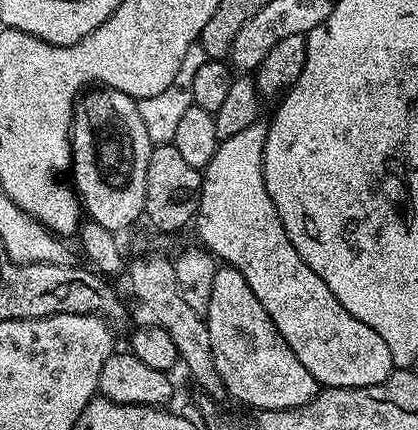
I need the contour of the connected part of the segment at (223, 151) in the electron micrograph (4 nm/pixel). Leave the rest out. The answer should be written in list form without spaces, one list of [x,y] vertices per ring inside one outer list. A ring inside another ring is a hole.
[[[256,122],[253,126],[245,126],[233,138],[220,140],[217,154],[213,154],[213,162],[202,169],[203,193],[199,203],[199,212],[194,218],[193,229],[199,235],[198,243],[206,248],[212,256],[224,265],[241,270],[245,282],[253,286],[253,294],[257,294],[257,302],[265,306],[269,318],[273,318],[273,326],[289,342],[293,354],[301,358],[301,366],[313,374],[313,378],[323,388],[360,388],[373,386],[377,382],[385,382],[395,368],[393,354],[389,354],[389,346],[385,346],[385,338],[377,334],[365,322],[353,318],[337,298],[333,298],[333,290],[321,282],[309,266],[293,250],[293,242],[289,242],[289,234],[285,234],[285,226],[281,226],[281,218],[277,214],[277,206],[273,206],[273,198],[269,198],[269,190],[265,190],[265,174],[263,173],[263,151],[267,137],[267,124]]]

